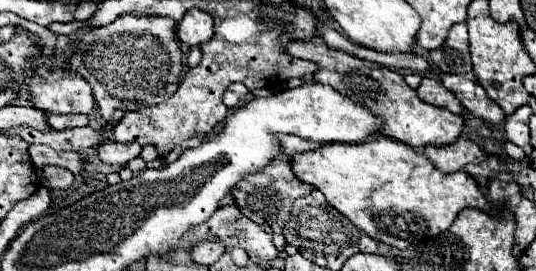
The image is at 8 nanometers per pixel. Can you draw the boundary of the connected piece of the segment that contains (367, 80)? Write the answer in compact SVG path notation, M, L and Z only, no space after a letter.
M315 36L311 40L293 40L287 48L291 56L317 62L319 72L315 74L315 82L335 88L345 98L351 98L353 102L367 106L369 112L373 112L375 116L381 116L383 118L381 134L389 138L397 138L399 142L411 148L423 148L427 144L449 144L465 134L463 132L465 122L461 116L445 108L421 102L417 98L417 92L405 84L403 76L391 68L379 66L369 60L361 60L343 50L333 50L325 44L321 36Z

